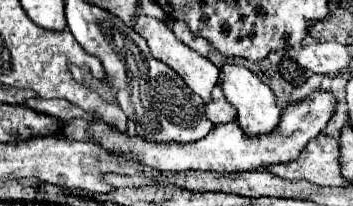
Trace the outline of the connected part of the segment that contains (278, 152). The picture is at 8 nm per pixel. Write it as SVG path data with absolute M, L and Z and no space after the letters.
M315 90L309 100L303 100L301 104L291 104L283 110L281 122L275 128L275 132L265 134L265 136L255 136L249 138L243 134L237 122L229 124L219 124L211 134L207 134L203 140L191 142L191 144L155 144L147 142L139 136L131 138L125 134L119 134L115 128L101 120L67 120L61 124L61 134L71 138L71 140L89 140L97 142L99 146L107 148L109 152L127 156L127 160L141 162L149 168L161 170L161 172L181 172L181 170L211 170L211 172L243 172L243 170L261 170L265 166L281 164L281 162L291 162L295 160L301 150L307 146L311 138L315 138L329 122L335 106L335 96L325 90Z

